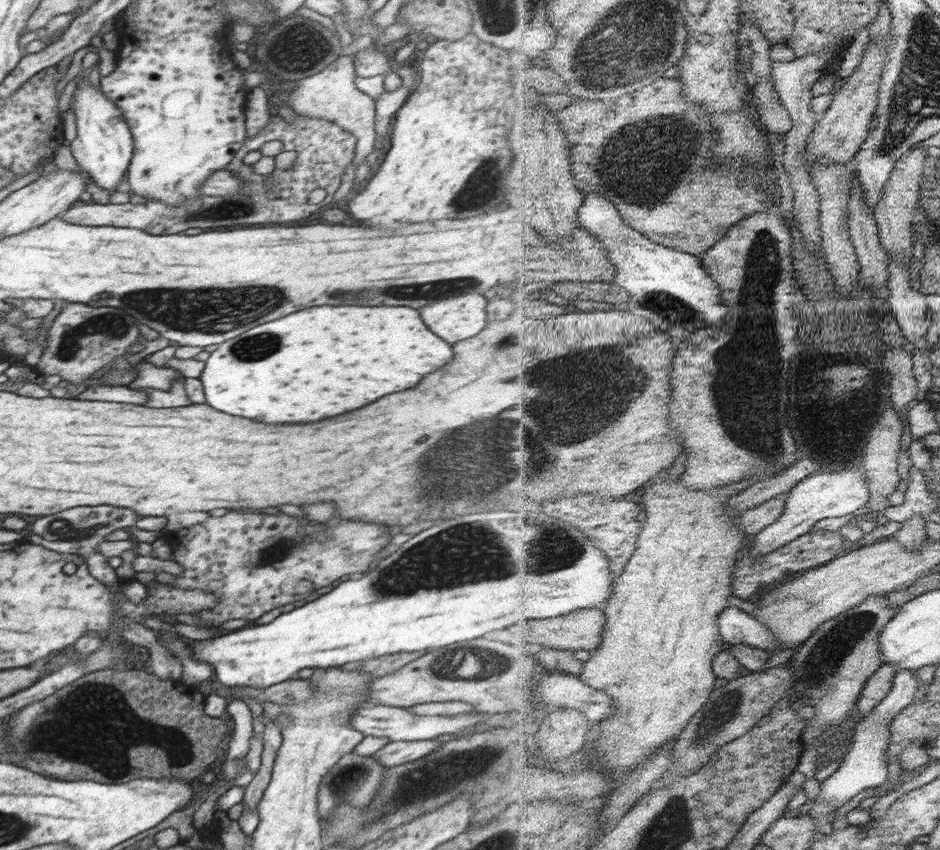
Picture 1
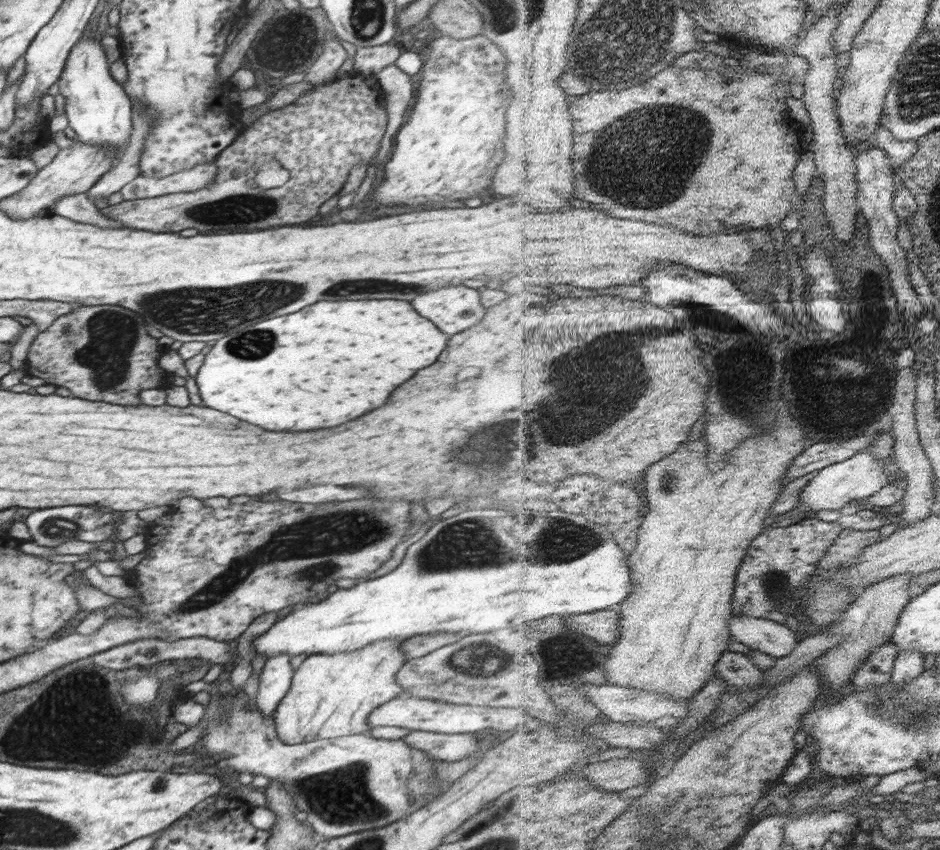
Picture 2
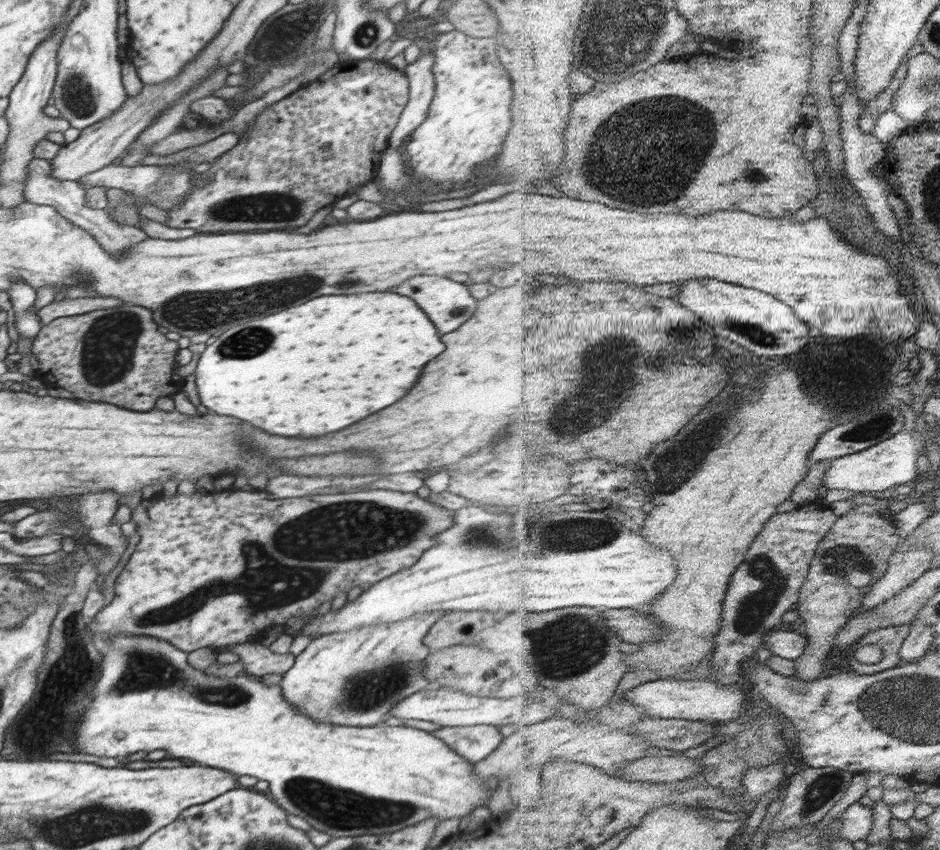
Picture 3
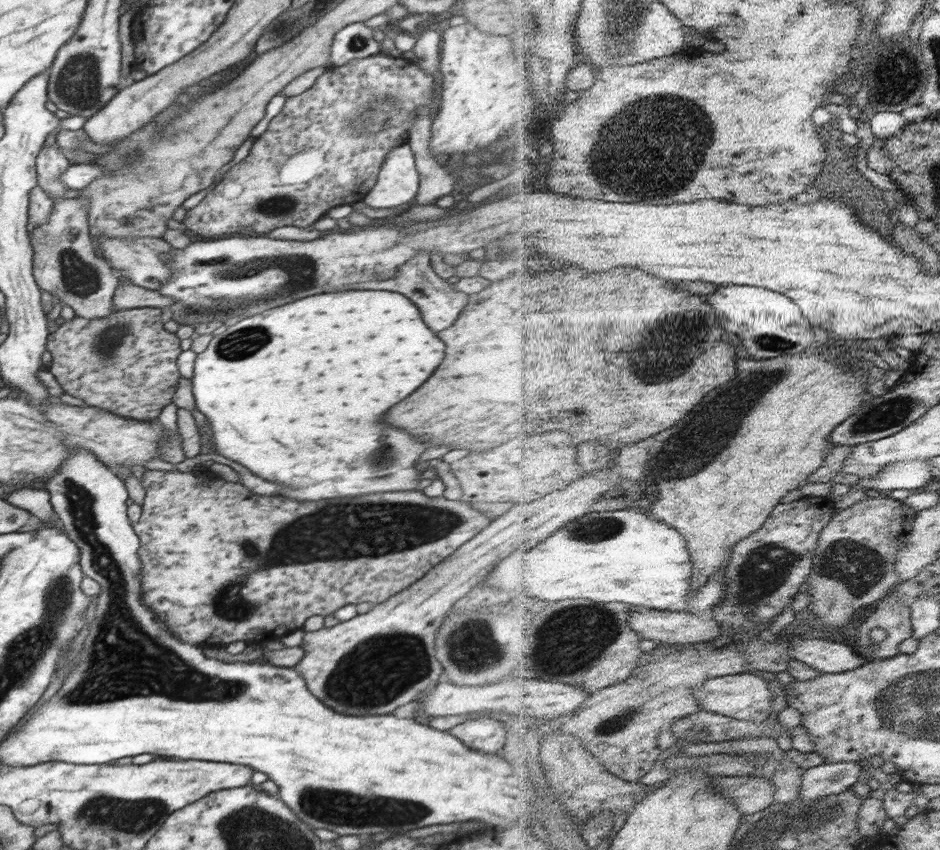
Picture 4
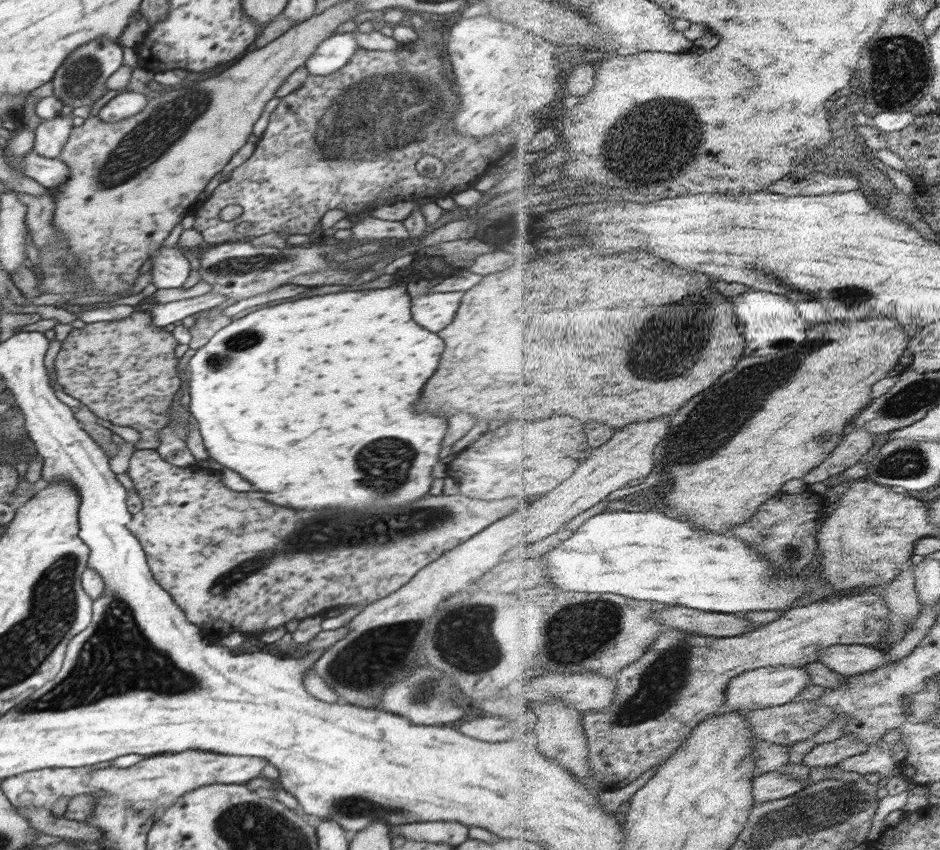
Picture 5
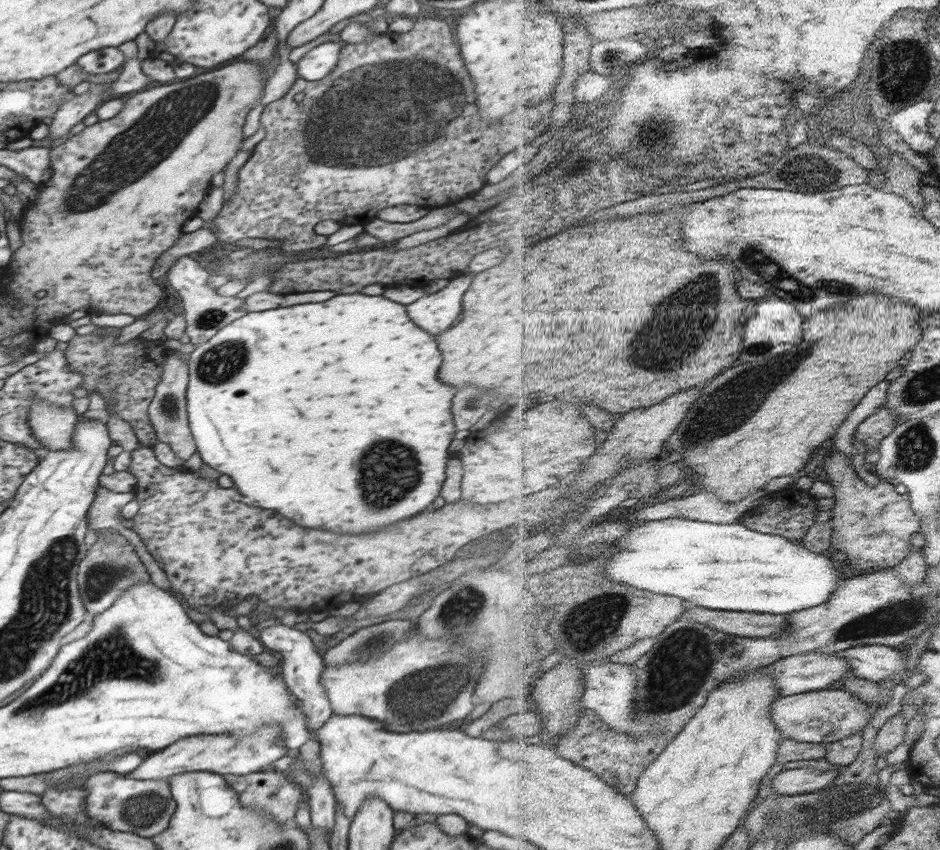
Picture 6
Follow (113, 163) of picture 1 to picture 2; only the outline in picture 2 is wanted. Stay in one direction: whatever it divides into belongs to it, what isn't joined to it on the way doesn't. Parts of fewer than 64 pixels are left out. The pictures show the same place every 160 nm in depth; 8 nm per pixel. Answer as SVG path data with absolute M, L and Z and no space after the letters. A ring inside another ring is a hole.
M98 30L95 31L95 33L92 33L88 36L88 39L80 39L73 47L72 50L69 52L69 55L67 56L67 61L65 62L65 67L63 68L63 73L61 74L61 77L58 80L60 93L64 98L66 99L65 102L65 113L69 120L69 128L71 128L76 133L76 140L83 142L84 144L93 144L96 146L97 144L112 144L112 147L117 147L118 150L118 156L125 150L127 147L127 143L129 142L129 137L131 136L131 130L133 129L133 120L131 119L132 116L132 102L131 98L127 95L127 92L123 89L123 85L119 83L118 81L114 80L112 78L108 62L106 61L106 55L104 53L104 49L102 49L102 43L101 41L96 41L94 39L94 35L96 34Z

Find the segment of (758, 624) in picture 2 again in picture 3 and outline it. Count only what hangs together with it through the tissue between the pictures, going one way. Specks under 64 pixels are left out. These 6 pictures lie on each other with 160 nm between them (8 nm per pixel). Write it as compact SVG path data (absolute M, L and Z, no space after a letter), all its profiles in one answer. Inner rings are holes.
M774 629L767 634L765 644L778 656L798 660L808 650L809 638L800 632Z

